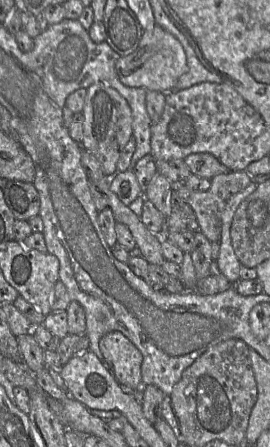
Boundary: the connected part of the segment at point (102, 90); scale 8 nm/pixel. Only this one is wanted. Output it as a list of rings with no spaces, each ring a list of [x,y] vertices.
[[[99,82],[87,88],[82,114],[84,132],[81,146],[83,150],[97,158],[107,178],[111,178],[118,172],[117,162],[122,150],[133,137],[133,117],[130,106],[117,90]]]

